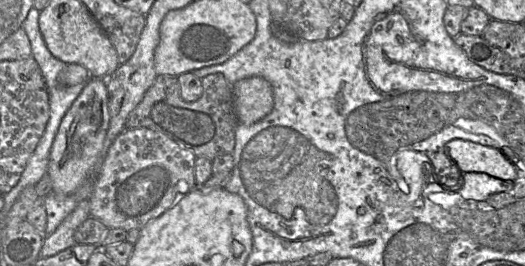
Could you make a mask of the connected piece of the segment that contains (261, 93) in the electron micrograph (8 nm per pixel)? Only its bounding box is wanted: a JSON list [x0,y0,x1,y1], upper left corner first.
[233,77,274,125]

